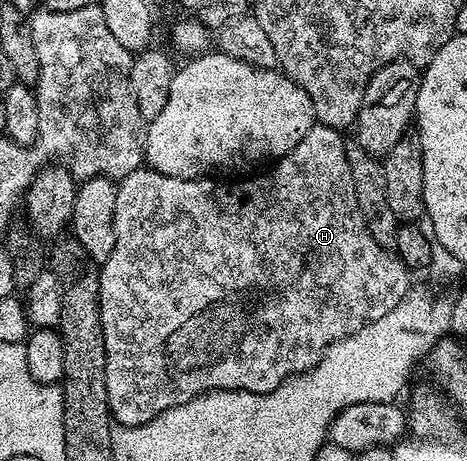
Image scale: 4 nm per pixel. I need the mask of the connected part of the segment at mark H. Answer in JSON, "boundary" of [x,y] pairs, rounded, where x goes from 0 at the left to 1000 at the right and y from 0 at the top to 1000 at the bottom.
{"boundary":[[[672,269],[664,278],[664,286],[655,286],[655,295],[647,295],[647,304],[638,304],[638,312],[627,325],[585,358],[591,360],[585,369],[574,369],[567,377],[552,380],[550,386],[522,386],[516,395],[460,395],[460,384],[454,382],[375,386],[373,382],[355,382],[347,373],[323,364],[289,369],[278,373],[268,386],[255,388],[248,408],[248,432],[244,434],[244,547],[236,547],[231,562],[214,577],[214,692],[218,694],[218,729],[223,731],[223,753],[227,755],[231,881],[240,887],[242,909],[257,924],[302,924],[325,907],[336,907],[347,894],[355,894],[375,881],[398,876],[428,855],[443,855],[450,846],[533,846],[546,855],[578,850],[604,835],[625,813],[649,811],[653,803],[668,800],[685,783],[687,772],[694,770],[698,753],[724,738],[732,738],[741,729],[762,725],[767,711],[809,694],[816,685],[827,685],[827,677],[835,677],[835,668],[844,668],[844,659],[852,659],[869,644],[878,627],[878,614],[874,614],[878,588],[874,579],[854,560],[842,555],[805,527],[801,512],[792,512],[788,488],[782,486],[767,460],[758,390],[752,388],[749,356],[741,347],[741,302],[737,297],[739,293],[726,282],[704,273]]]}

